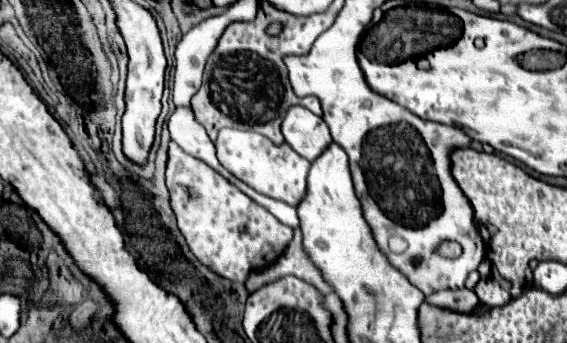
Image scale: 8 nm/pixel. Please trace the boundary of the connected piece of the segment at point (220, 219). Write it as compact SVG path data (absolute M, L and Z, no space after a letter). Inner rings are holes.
M170 142L168 150L166 186L172 212L188 248L204 266L226 280L246 282L252 270L276 262L294 236L290 226L276 220L264 206L240 192L222 174L214 172L214 168L186 154L176 142Z

